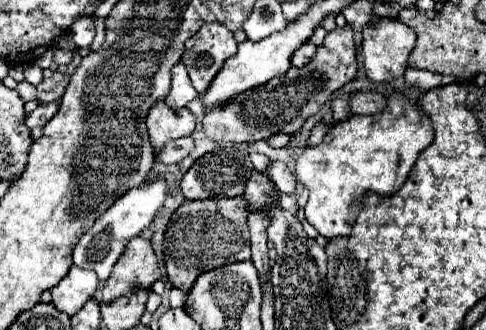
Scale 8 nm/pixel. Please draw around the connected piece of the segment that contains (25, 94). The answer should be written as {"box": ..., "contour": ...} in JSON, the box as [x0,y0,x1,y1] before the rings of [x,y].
{"box":[16,81,36,101],"contour":[[[20,81],[18,87],[16,87],[16,91],[20,93],[20,97],[24,101],[34,101],[36,99],[36,87],[32,83],[28,83],[28,81]]]}

